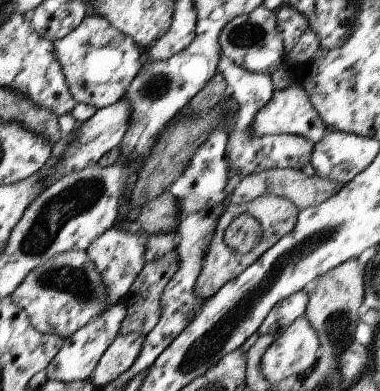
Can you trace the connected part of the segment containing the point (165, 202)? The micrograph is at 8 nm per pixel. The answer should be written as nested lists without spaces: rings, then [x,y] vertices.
[[[167,190],[145,202],[138,210],[137,220],[147,236],[164,231],[177,232],[179,212],[177,200]]]

